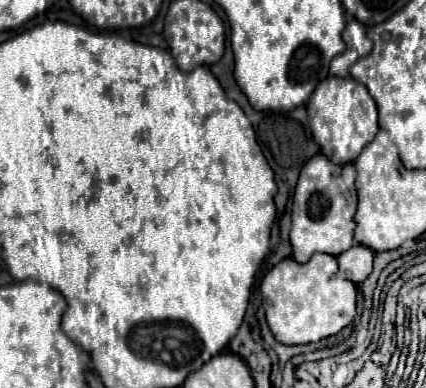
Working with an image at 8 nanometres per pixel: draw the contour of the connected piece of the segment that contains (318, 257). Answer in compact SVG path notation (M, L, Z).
M313 254L307 264L285 258L275 264L261 282L263 308L271 332L281 344L307 344L337 334L355 318L357 286L337 276L337 258L331 254Z

